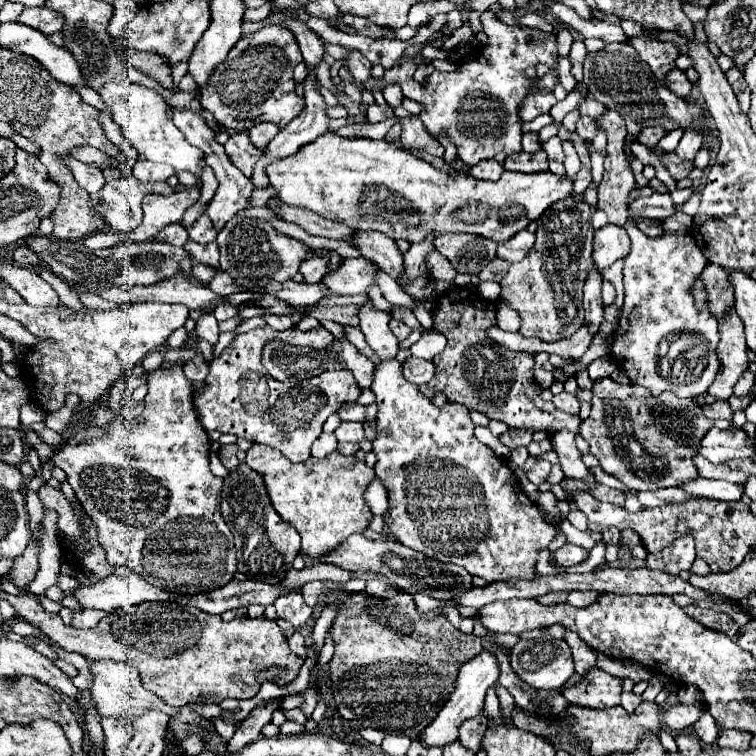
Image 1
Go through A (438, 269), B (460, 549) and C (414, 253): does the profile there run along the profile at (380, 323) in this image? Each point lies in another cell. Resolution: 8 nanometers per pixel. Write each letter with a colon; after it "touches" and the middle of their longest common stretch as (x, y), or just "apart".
A: apart
B: touches (385, 361)
C: apart

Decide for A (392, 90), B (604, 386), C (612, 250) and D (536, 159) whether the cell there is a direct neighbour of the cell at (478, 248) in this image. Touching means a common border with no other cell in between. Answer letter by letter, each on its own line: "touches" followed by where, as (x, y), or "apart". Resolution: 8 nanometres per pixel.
A: apart
B: apart
C: apart
D: apart

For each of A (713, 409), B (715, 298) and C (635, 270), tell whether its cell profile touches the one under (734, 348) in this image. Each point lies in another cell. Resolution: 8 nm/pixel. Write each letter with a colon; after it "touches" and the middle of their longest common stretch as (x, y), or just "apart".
A: touches (719, 399)
B: touches (726, 313)
C: touches (716, 355)

